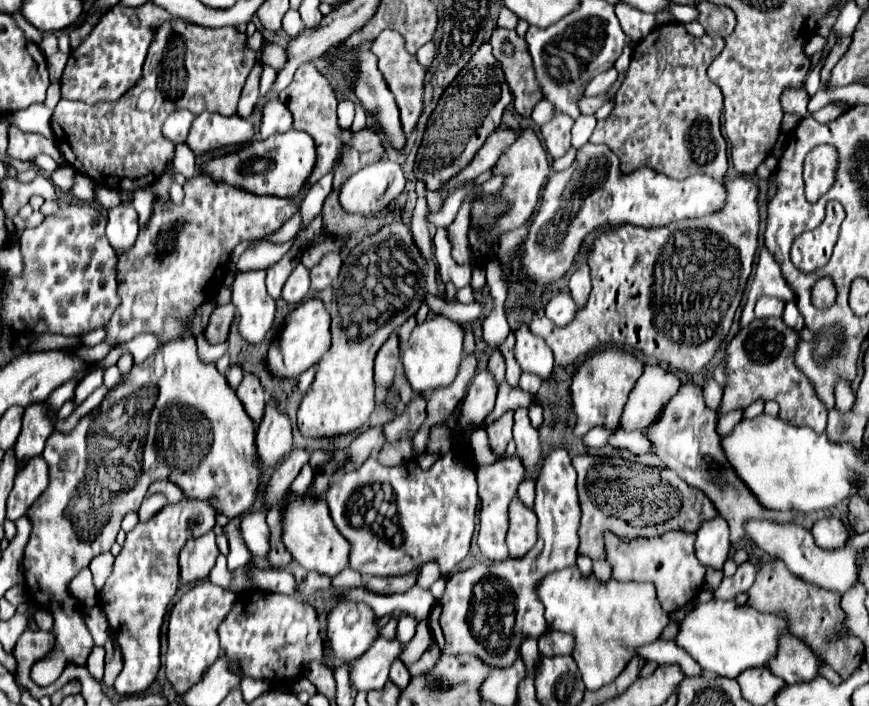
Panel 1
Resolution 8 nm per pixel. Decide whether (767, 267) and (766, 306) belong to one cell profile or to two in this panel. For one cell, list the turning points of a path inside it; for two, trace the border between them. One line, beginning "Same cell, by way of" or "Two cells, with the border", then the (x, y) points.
Two cells, with the border (755, 318), (755, 304), (757, 303), (757, 300), (760, 297), (772, 296), (778, 299), (783, 299), (785, 302)

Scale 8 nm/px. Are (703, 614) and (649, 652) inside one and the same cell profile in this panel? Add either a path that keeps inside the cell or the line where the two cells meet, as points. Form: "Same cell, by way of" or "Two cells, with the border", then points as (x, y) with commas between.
Two cells, with the border (675, 638), (677, 646), (680, 646), (682, 647), (682, 649), (685, 649), (694, 658), (694, 661), (696, 661), (696, 663), (701, 667), (702, 673)

